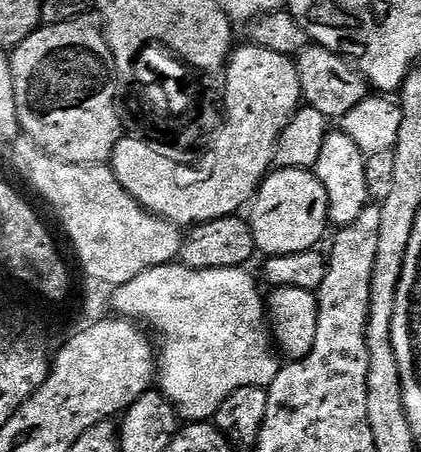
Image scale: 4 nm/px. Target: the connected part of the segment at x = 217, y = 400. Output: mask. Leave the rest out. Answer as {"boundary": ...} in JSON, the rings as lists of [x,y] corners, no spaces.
{"boundary":[[[172,262],[146,268],[110,293],[110,307],[114,311],[116,308],[120,317],[142,322],[148,329],[155,328],[159,351],[157,388],[184,421],[210,421],[233,390],[245,386],[262,388],[271,384],[279,372],[281,356],[271,335],[265,296],[259,293],[254,278],[247,271],[246,267],[190,268],[182,262]]]}

